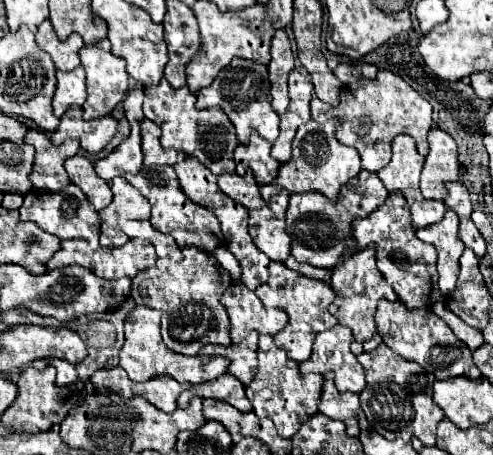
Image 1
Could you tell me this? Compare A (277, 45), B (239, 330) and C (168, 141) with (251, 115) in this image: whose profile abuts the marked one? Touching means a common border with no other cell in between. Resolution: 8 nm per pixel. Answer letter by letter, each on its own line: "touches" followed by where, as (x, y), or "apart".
A: touches (270, 91)
B: apart
C: touches (221, 112)

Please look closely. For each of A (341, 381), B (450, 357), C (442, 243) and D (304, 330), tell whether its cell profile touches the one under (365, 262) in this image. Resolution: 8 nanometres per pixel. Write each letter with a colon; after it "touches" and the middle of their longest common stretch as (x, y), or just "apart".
A: touches (348, 328)
B: touches (376, 310)
C: apart
D: touches (334, 293)

